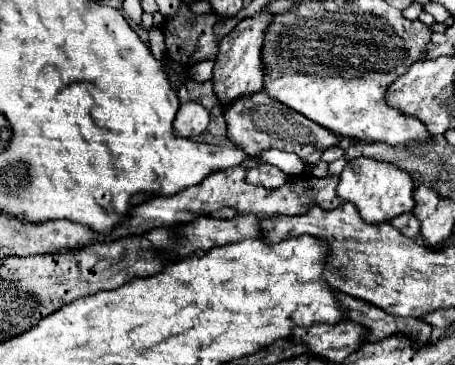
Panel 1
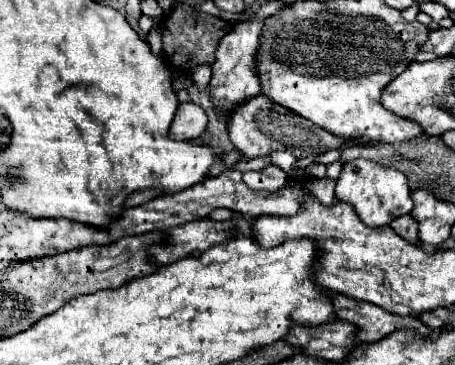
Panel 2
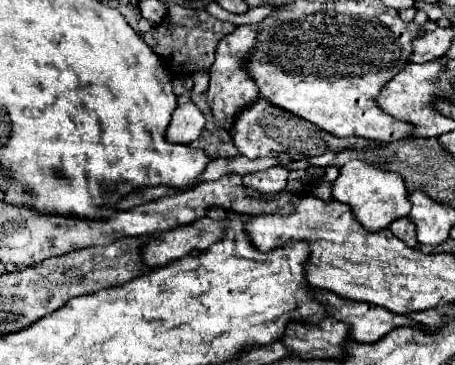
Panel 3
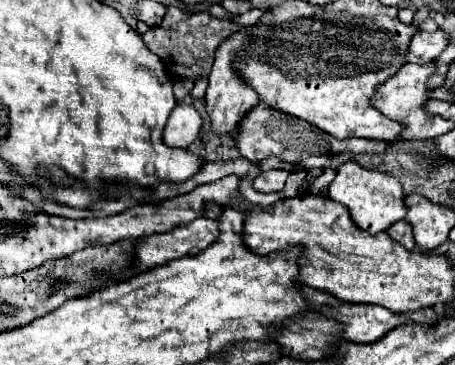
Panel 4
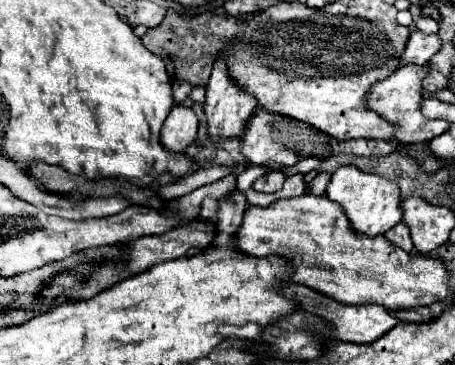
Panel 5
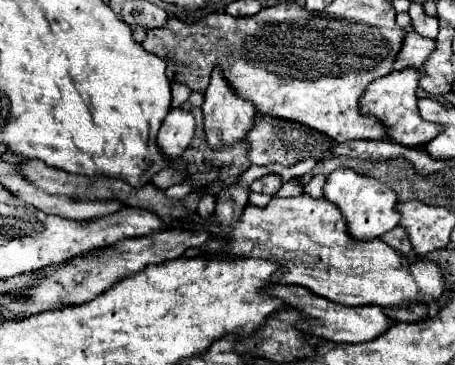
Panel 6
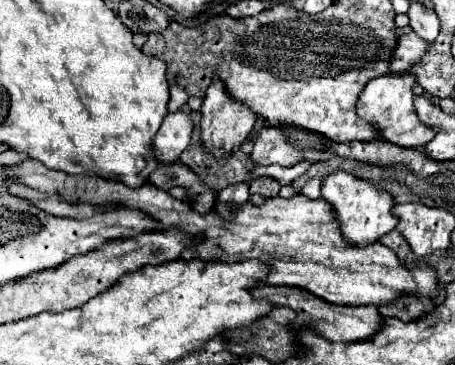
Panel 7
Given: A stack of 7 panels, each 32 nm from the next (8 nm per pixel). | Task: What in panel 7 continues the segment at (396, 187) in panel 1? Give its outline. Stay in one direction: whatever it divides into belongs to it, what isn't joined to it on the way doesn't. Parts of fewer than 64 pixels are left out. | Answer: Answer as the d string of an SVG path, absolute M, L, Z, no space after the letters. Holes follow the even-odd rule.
M334 172L324 178L322 198L328 204L332 204L332 210L342 230L342 238L350 246L374 244L384 234L388 234L392 228L396 228L396 216L392 216L392 206L394 206L392 194L382 192L382 188L368 184L366 180L356 180L348 172Z

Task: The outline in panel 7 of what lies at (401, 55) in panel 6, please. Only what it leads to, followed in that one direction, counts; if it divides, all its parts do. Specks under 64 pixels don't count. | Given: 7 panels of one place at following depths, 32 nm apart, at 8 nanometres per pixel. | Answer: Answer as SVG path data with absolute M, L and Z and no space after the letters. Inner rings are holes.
M414 32L398 36L396 48L394 48L392 60L390 60L390 72L394 72L394 74L406 72L410 68L410 64L416 64L416 60L420 60L426 46L428 44L422 38L418 38Z

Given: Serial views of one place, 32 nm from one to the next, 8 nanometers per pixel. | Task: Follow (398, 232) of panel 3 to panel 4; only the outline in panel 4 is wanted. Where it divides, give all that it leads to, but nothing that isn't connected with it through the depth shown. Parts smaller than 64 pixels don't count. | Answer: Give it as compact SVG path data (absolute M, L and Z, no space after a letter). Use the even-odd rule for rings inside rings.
M402 220L402 222L396 222L396 224L388 230L388 236L400 244L400 238L410 238L410 240L412 240L412 228L410 228L410 224L406 224L406 222Z

